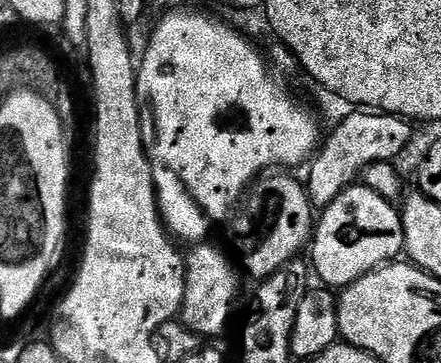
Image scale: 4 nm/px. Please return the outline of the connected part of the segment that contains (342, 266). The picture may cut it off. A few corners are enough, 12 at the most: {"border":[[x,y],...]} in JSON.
{"border":[[364,184],[340,193],[311,243],[329,288],[400,259],[394,203]]}

